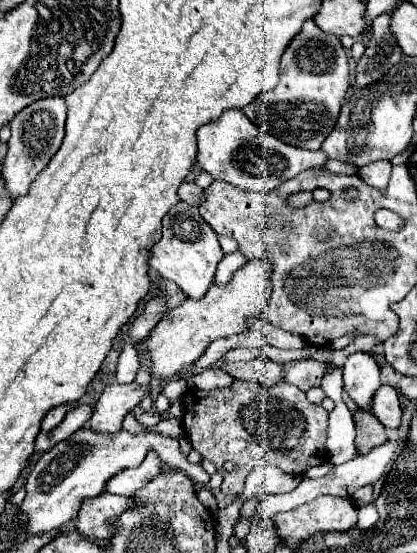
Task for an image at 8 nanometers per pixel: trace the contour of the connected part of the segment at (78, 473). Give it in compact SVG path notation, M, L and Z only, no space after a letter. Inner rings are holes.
M79 428L79 432L73 432L67 440L61 440L51 450L47 450L35 462L35 468L27 478L27 496L21 504L21 512L29 518L27 532L41 534L69 524L77 516L83 500L99 496L115 472L123 468L137 468L149 450L157 452L169 468L187 474L195 484L205 486L209 482L209 474L203 470L203 466L191 464L187 462L187 456L179 454L177 438L169 438L151 430L139 432L135 436L123 428L121 432L115 432L115 436L99 436L97 432L91 432L91 428Z

